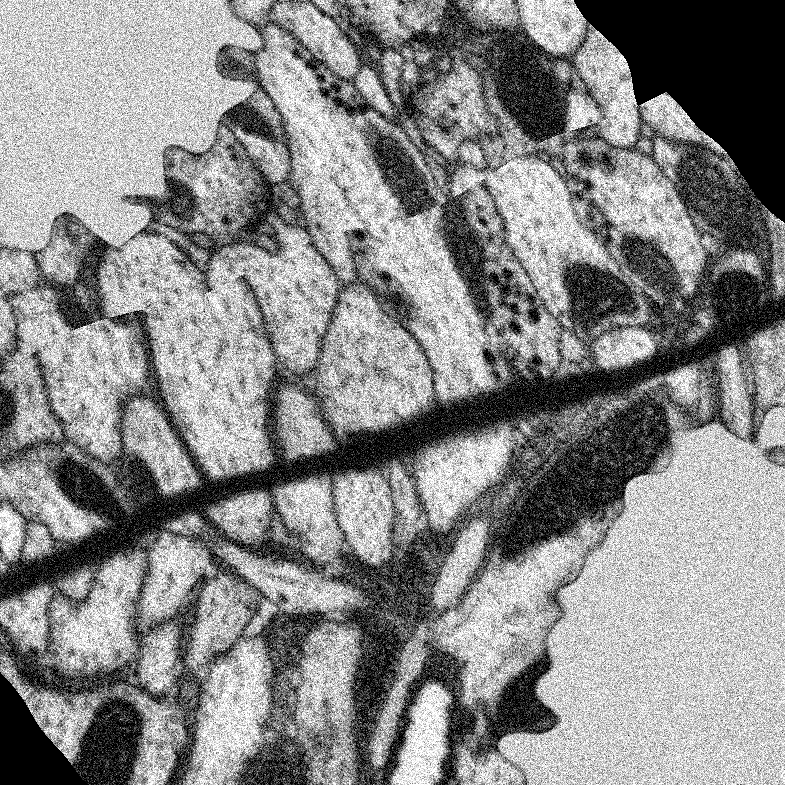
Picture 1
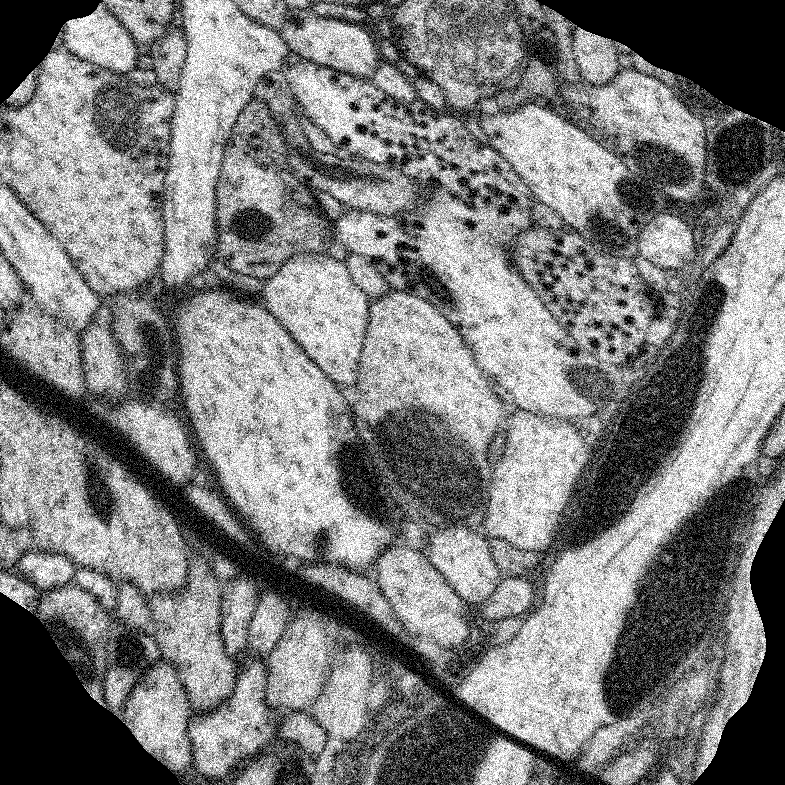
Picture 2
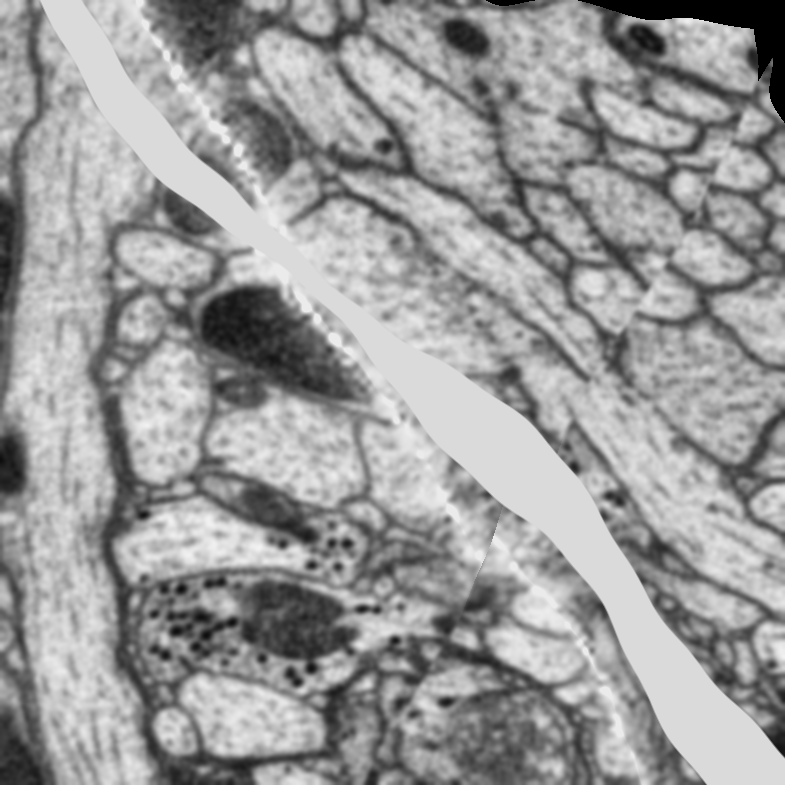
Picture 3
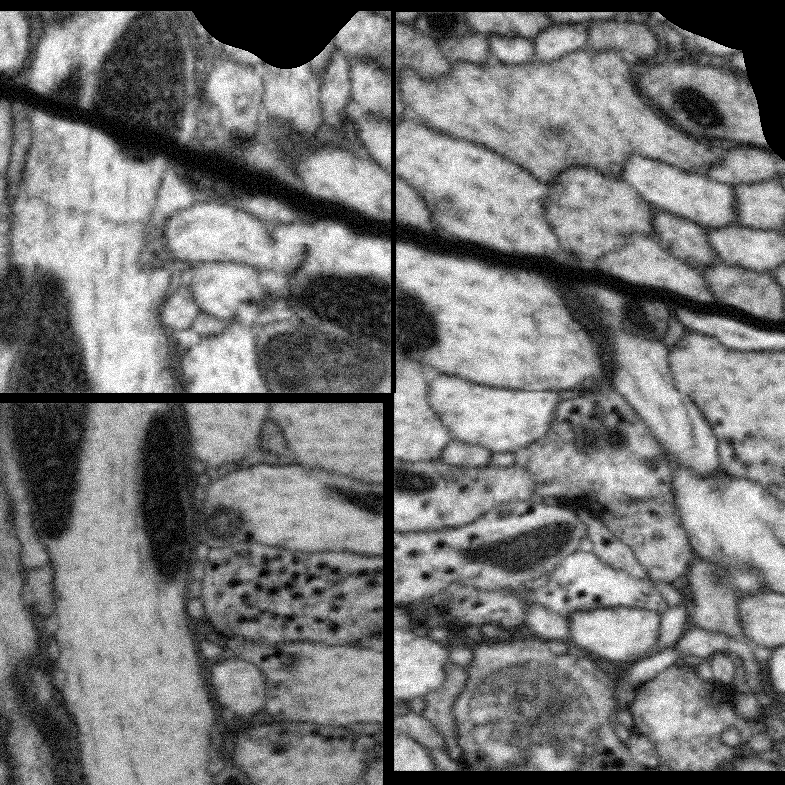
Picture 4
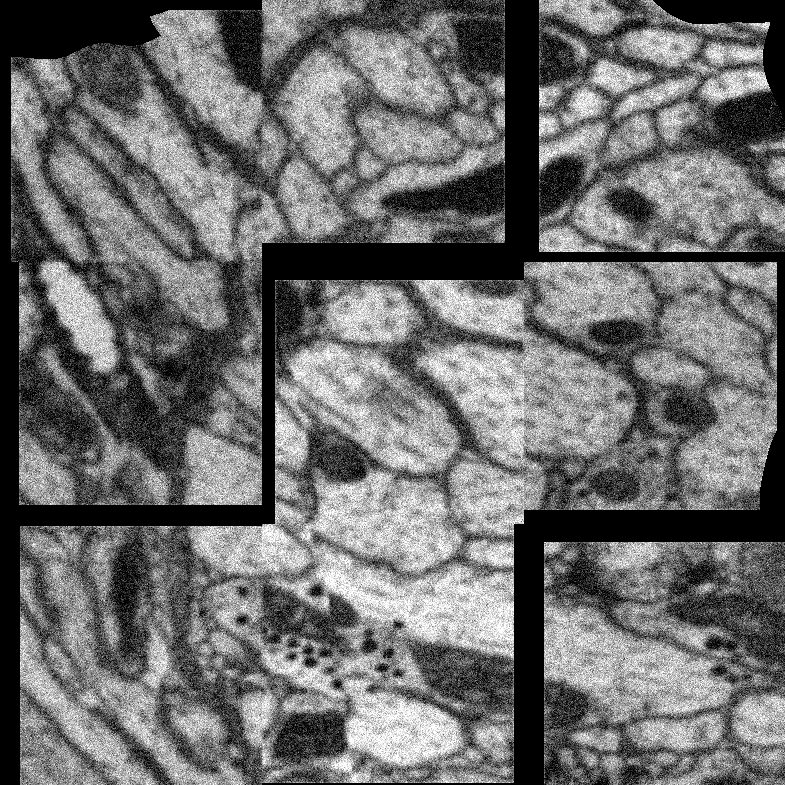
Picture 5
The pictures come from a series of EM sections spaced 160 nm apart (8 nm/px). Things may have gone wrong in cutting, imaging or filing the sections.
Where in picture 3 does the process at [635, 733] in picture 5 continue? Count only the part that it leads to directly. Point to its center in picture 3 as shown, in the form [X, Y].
[546, 661]

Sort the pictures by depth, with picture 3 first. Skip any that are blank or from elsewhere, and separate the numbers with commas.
3, 4, 2, 1, 5

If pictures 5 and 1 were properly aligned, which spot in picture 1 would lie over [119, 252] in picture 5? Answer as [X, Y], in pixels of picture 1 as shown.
[336, 714]

